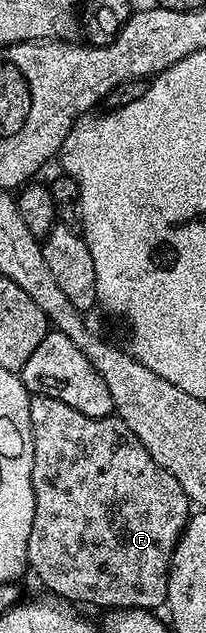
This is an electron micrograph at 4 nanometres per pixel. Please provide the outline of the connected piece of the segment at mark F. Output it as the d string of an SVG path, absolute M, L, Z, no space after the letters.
M33 394L27 399L30 404L30 420L32 421L32 527L26 539L26 562L36 573L36 578L57 599L69 598L72 602L85 602L88 606L104 606L110 610L151 610L159 611L168 600L168 573L174 556L174 548L180 539L180 533L190 517L190 503L186 492L182 492L182 484L166 472L158 464L154 464L154 456L142 448L142 440L126 428L121 418L109 416L95 418L82 416L74 408L62 404L62 400L54 400L50 396Z

